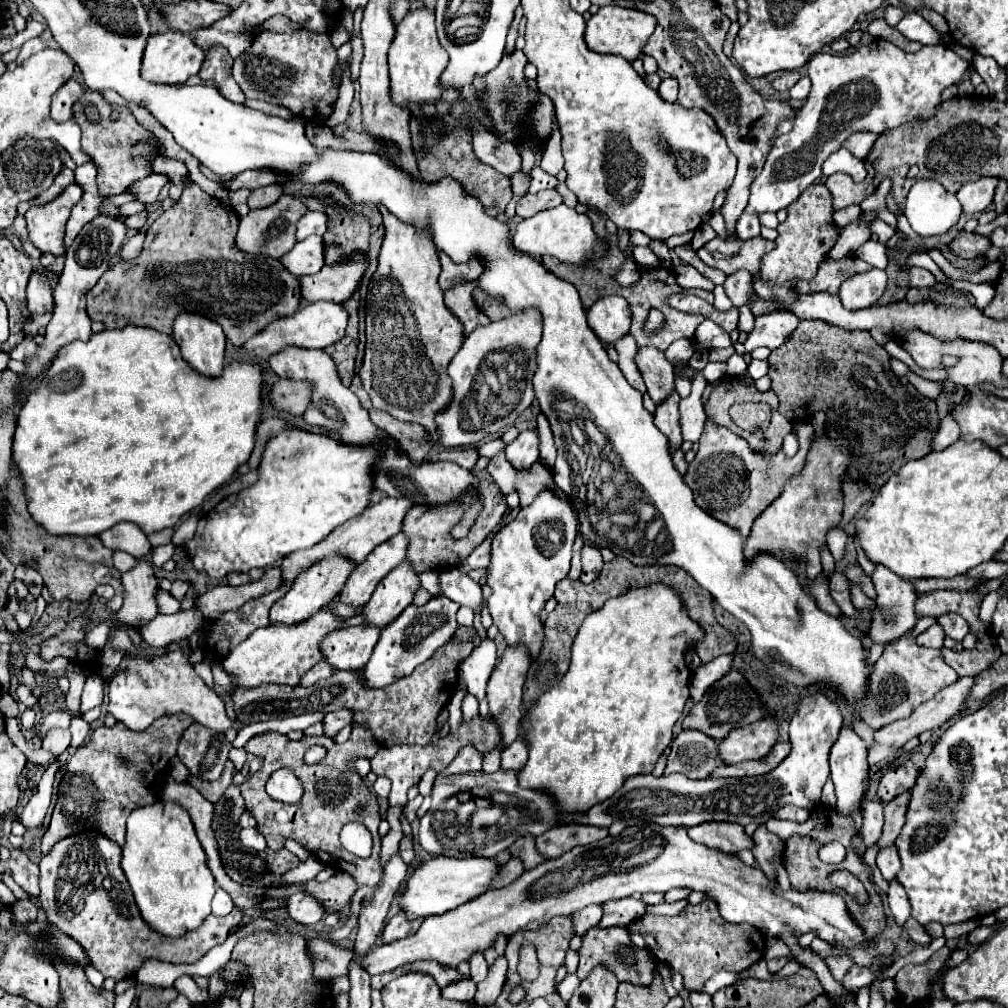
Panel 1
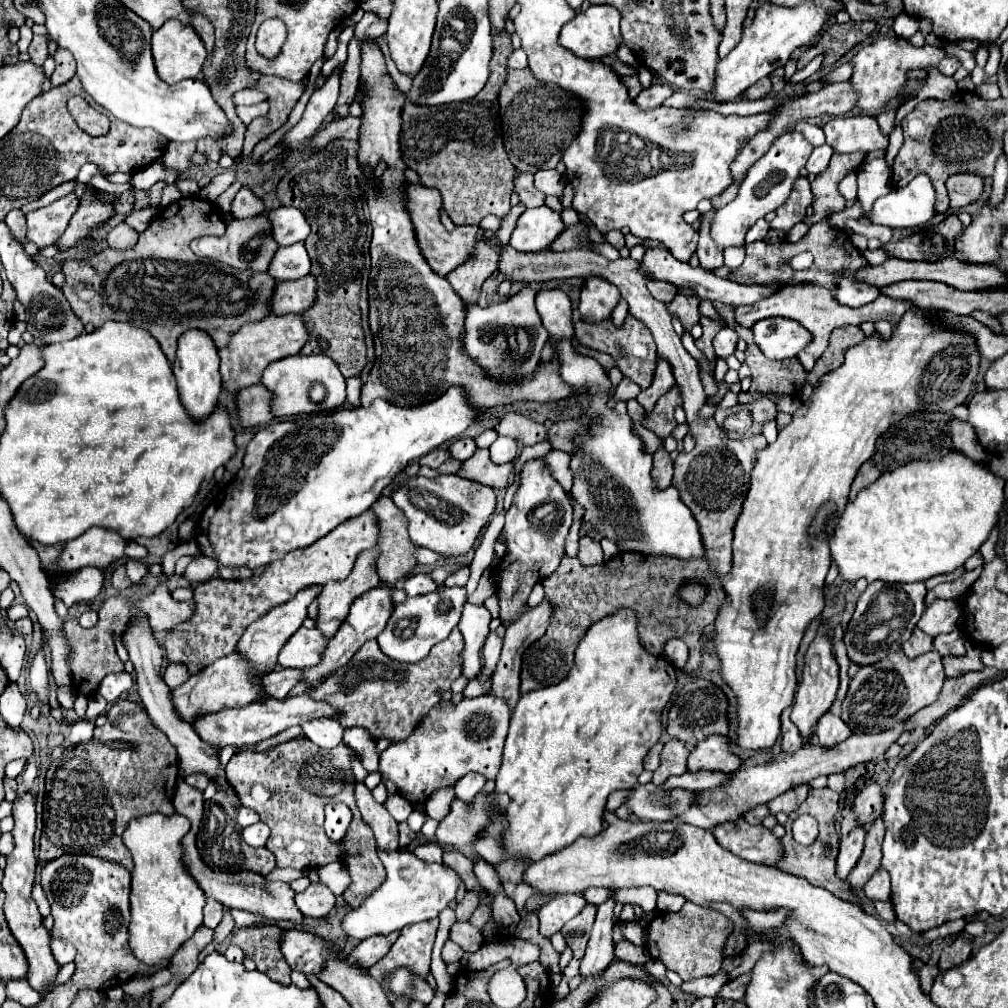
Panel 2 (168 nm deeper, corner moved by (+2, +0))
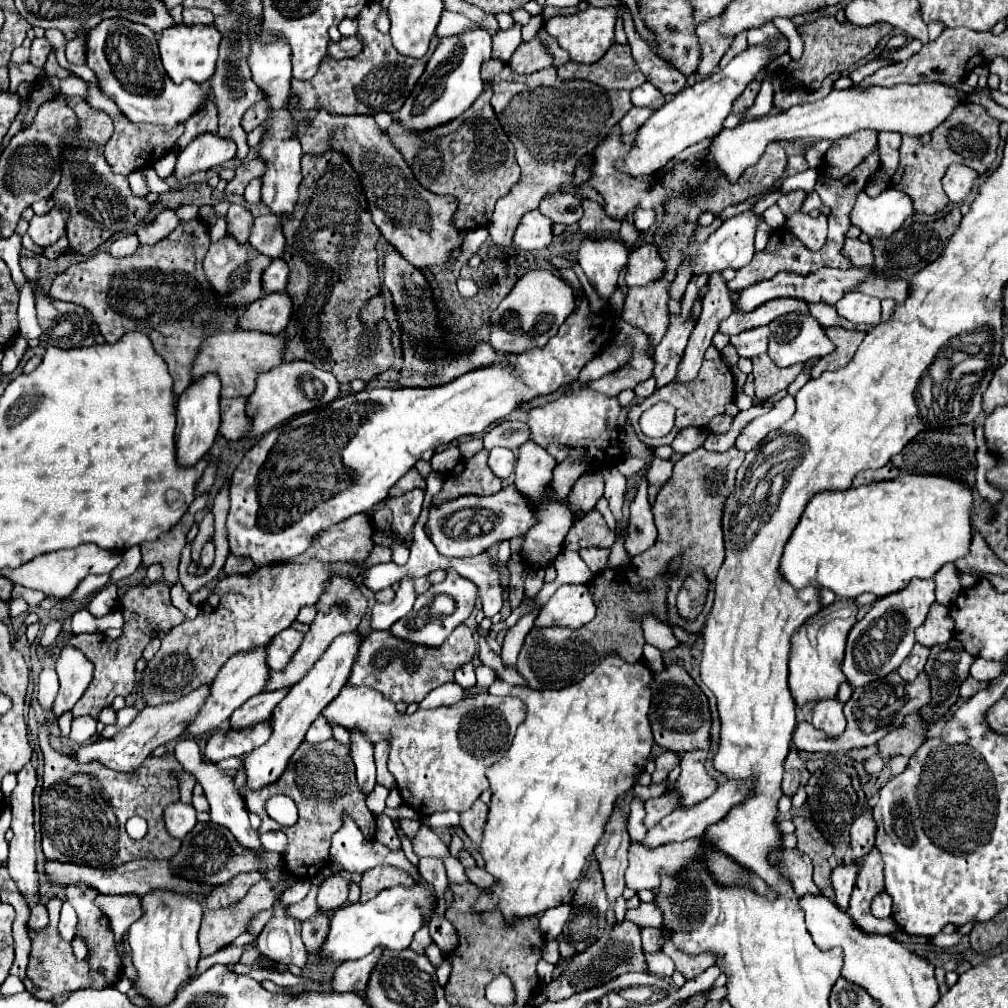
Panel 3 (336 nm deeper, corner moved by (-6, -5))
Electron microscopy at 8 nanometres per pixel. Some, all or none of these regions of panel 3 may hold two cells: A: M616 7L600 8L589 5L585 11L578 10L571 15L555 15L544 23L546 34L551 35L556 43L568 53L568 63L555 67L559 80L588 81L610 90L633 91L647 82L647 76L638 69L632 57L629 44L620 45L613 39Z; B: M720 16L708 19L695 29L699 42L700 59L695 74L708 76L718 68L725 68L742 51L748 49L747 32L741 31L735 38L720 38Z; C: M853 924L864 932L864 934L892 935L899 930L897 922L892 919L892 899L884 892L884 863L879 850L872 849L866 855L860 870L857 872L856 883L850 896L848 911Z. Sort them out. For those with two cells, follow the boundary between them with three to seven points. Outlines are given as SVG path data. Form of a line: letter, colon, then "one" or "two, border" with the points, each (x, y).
A: two, border (613, 41), (594, 62), (578, 63), (569, 61)
B: two, border (733, 38), (722, 55), (717, 65), (718, 67)
C: two, border (883, 892), (879, 892), (871, 900), (869, 910), (877, 918), (891, 916)

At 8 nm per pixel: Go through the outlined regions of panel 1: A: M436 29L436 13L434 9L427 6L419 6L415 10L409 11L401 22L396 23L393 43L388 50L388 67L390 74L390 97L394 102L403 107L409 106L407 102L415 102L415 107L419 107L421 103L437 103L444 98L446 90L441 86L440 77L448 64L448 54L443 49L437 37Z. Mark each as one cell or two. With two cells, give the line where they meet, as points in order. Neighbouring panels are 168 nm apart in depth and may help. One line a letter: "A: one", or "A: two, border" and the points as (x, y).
A: one

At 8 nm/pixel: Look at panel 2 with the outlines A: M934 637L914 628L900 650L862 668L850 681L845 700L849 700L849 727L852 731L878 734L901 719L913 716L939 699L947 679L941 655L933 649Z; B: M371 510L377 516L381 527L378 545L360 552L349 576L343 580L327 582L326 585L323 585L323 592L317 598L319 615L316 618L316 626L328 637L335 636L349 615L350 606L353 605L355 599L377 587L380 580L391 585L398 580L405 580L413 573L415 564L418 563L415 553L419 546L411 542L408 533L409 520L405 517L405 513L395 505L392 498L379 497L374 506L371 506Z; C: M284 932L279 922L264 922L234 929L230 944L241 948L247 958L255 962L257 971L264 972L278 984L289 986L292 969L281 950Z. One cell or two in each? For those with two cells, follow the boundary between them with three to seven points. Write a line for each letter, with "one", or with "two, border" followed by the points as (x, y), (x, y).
A: two, border (901, 648), (910, 658), (932, 649)
B: two, border (378, 545), (379, 555), (375, 567), (380, 579)
C: one

